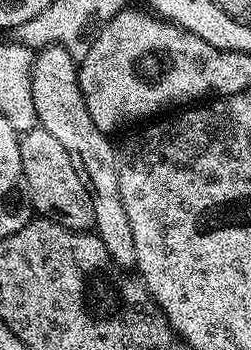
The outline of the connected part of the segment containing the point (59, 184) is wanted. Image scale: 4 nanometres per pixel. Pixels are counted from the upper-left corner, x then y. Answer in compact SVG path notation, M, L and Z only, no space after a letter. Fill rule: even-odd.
M39 126L20 136L22 174L28 183L28 197L37 217L53 220L75 232L89 231L94 225L94 206L82 178L74 170L66 149L45 129Z

